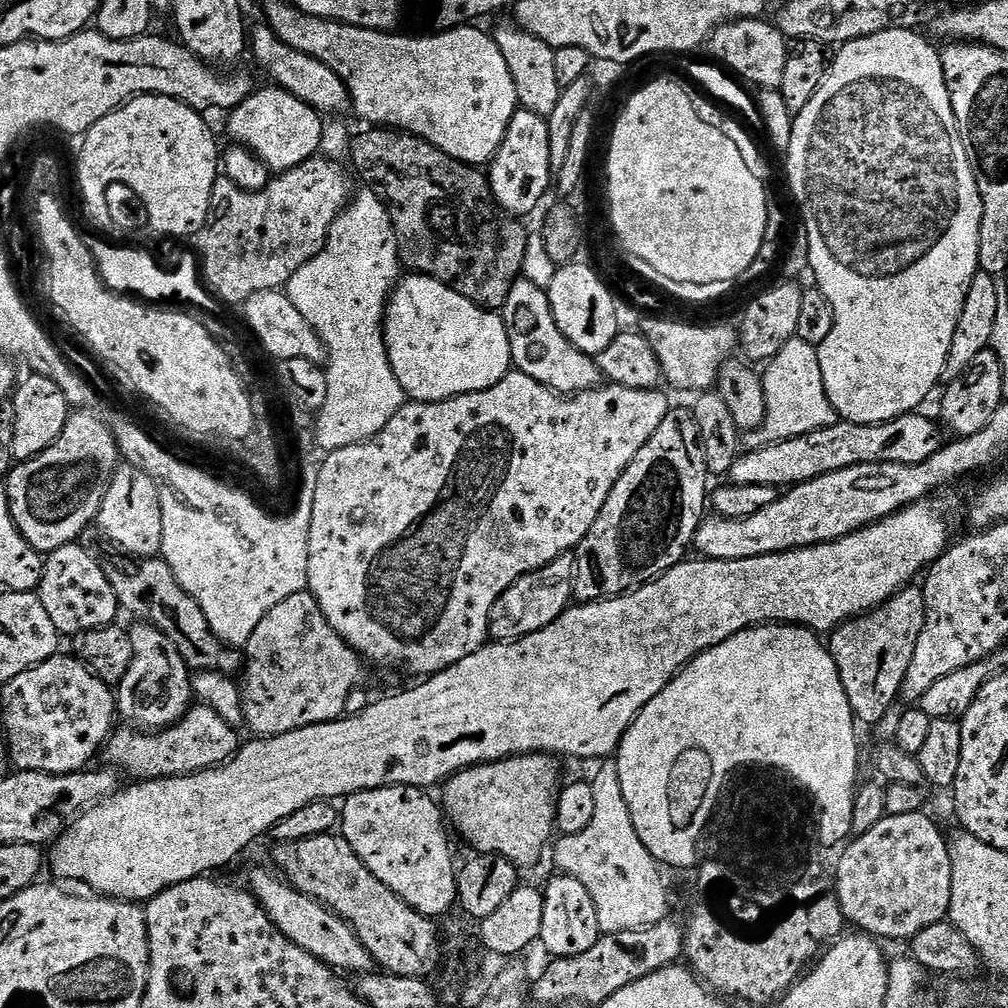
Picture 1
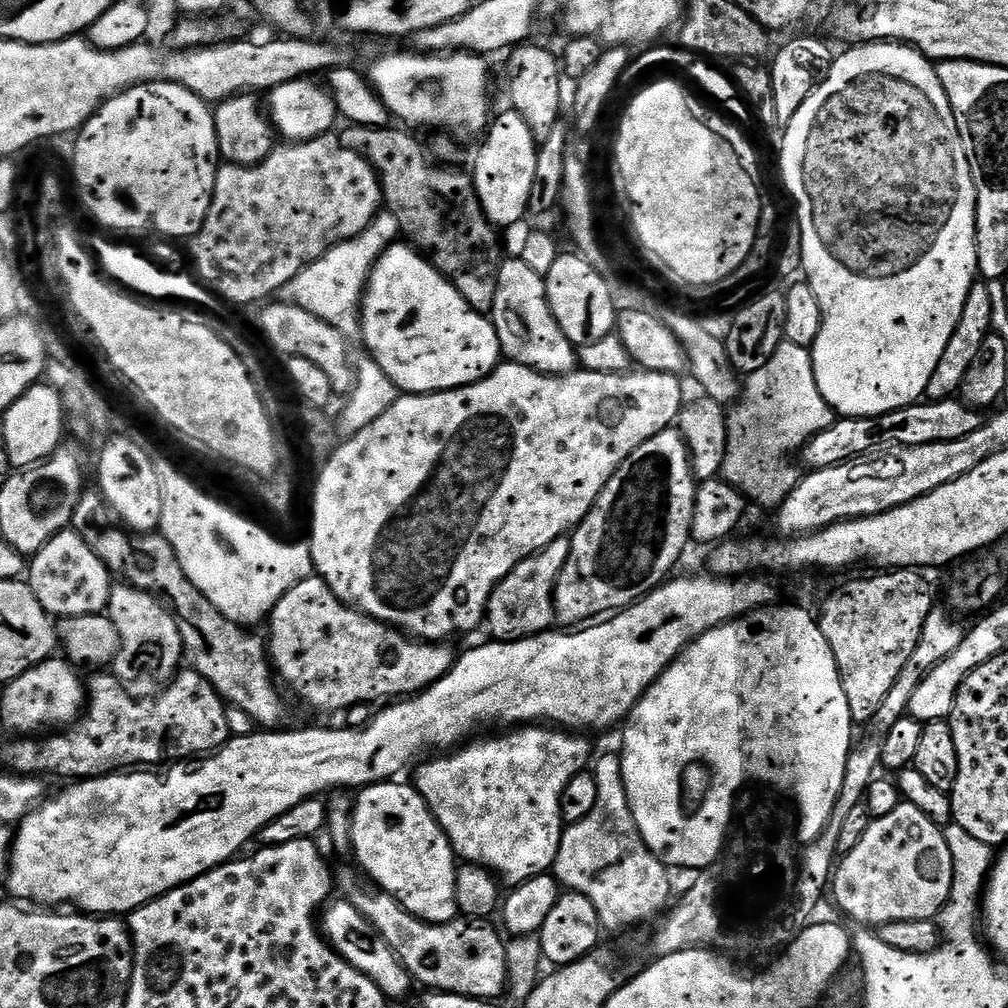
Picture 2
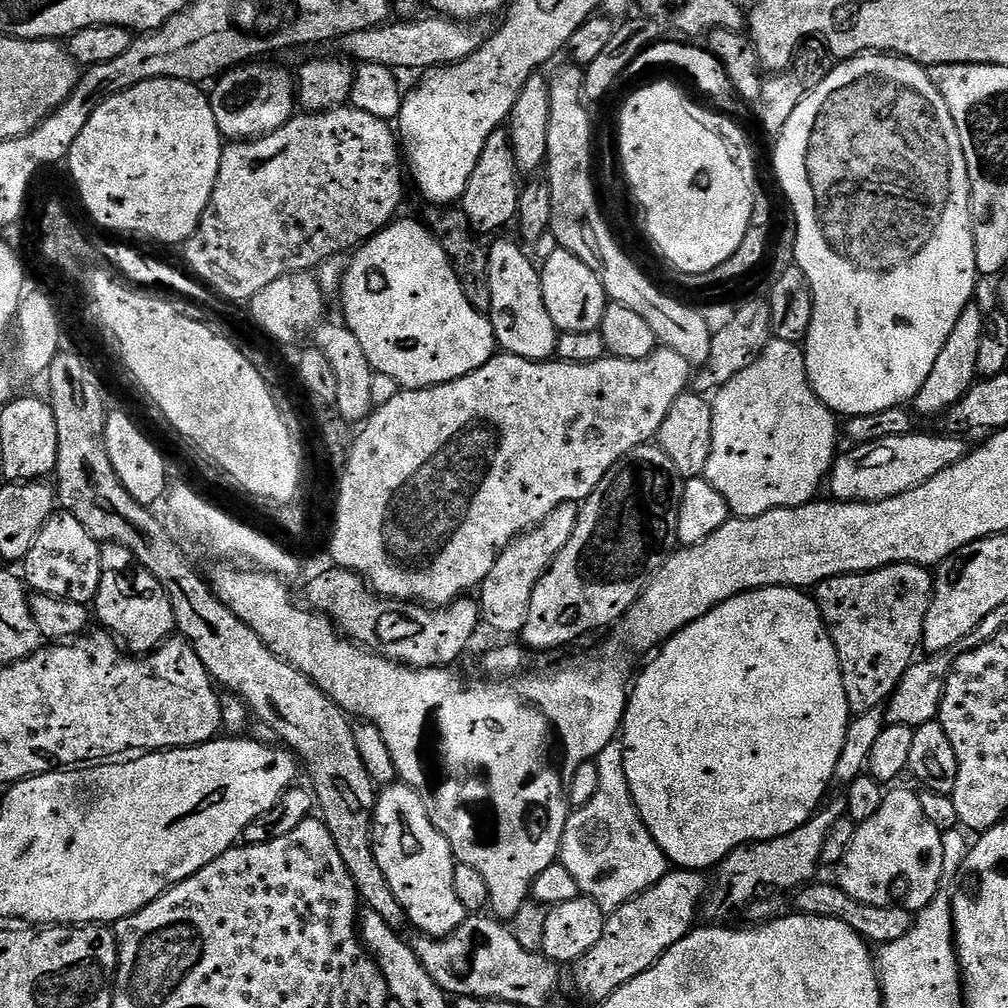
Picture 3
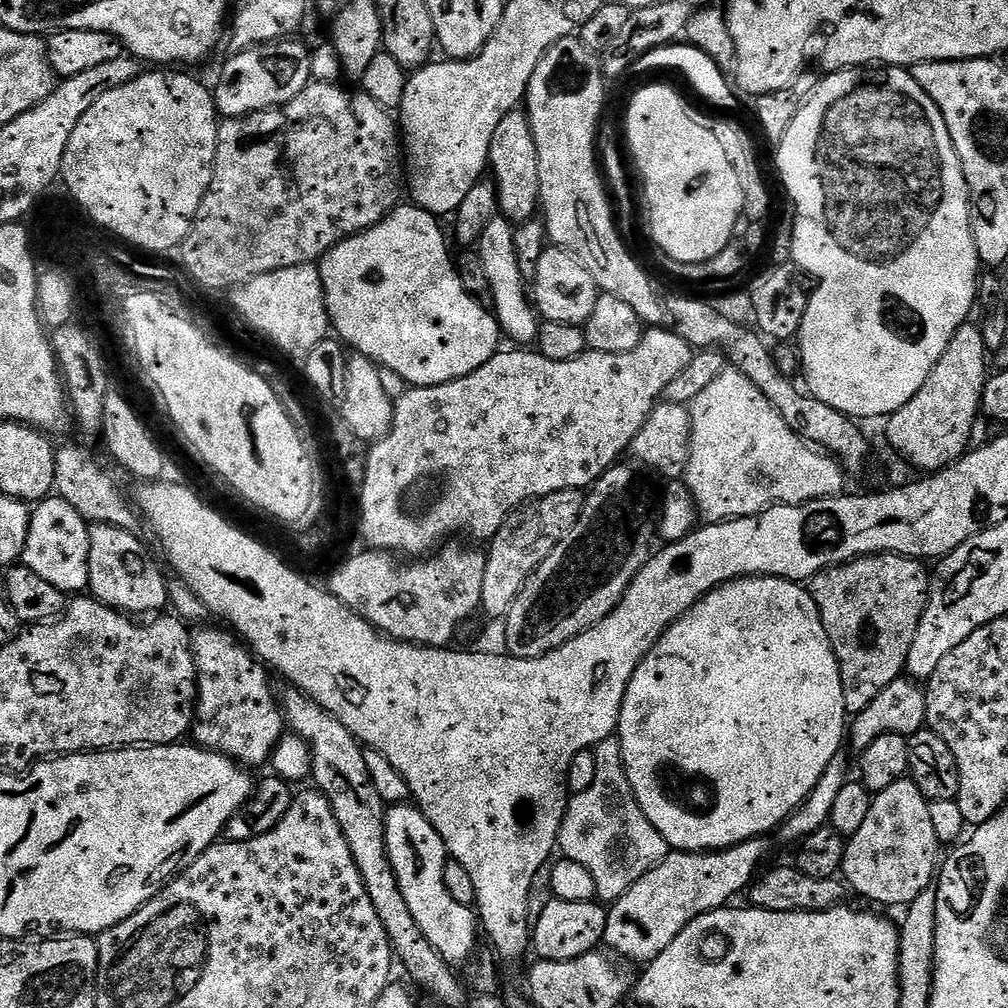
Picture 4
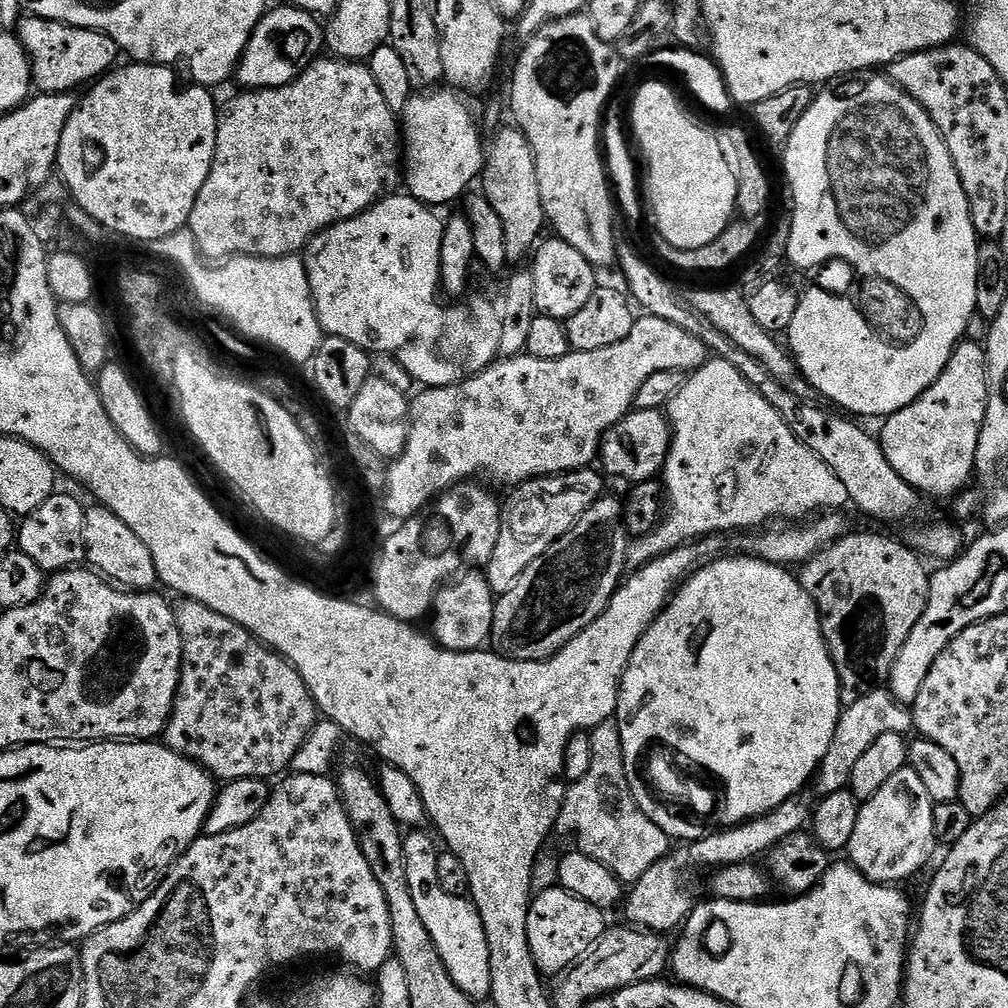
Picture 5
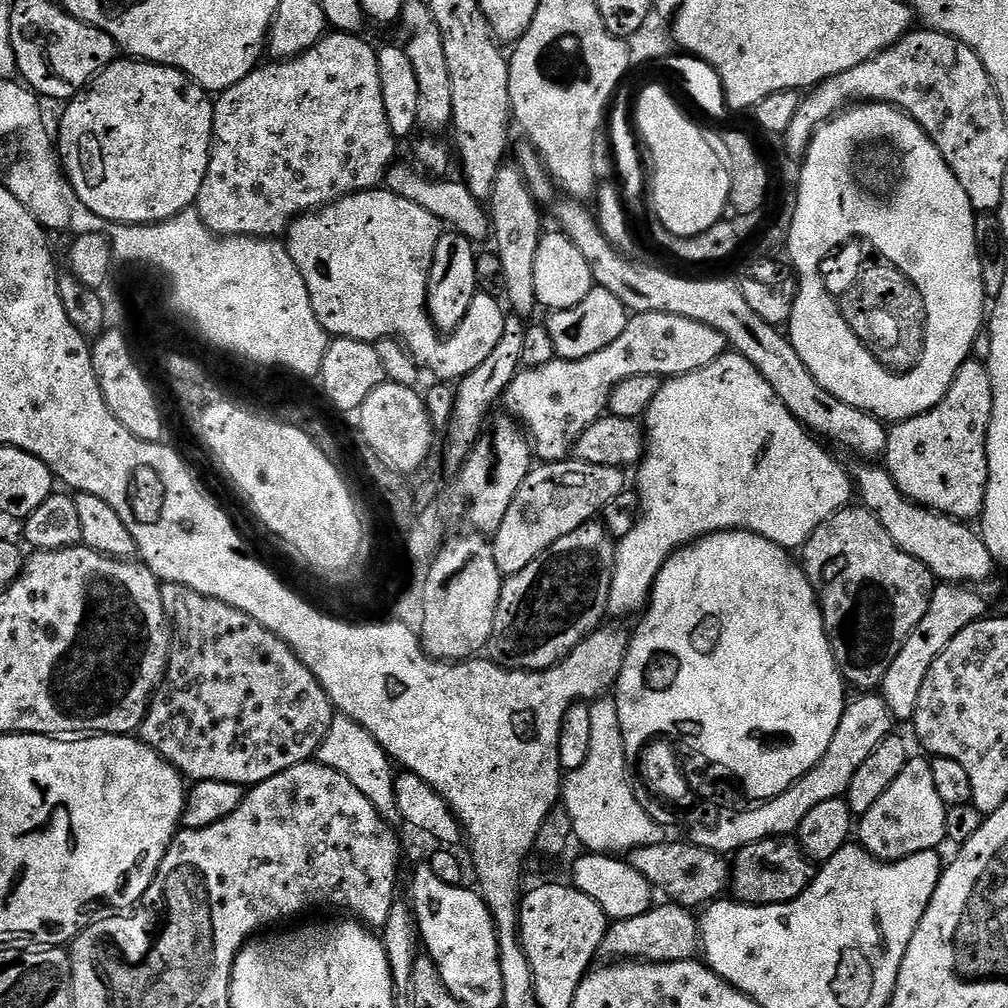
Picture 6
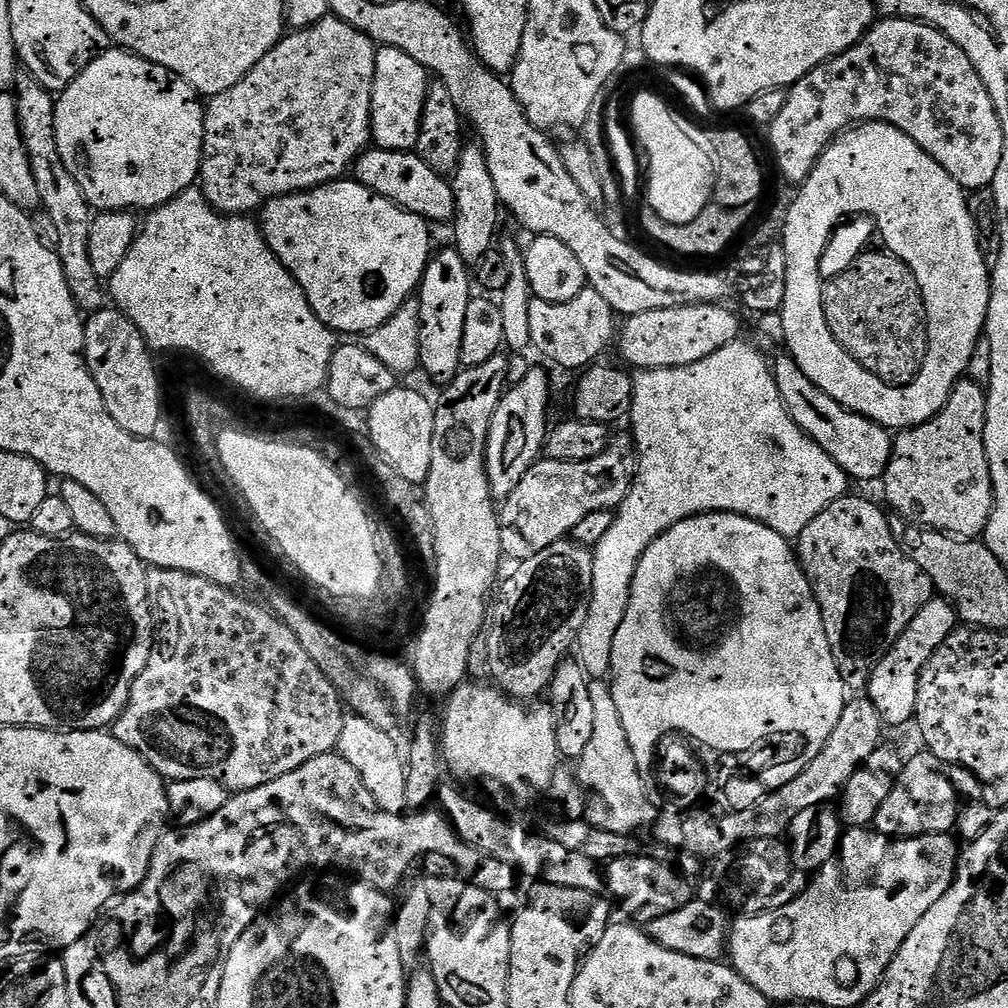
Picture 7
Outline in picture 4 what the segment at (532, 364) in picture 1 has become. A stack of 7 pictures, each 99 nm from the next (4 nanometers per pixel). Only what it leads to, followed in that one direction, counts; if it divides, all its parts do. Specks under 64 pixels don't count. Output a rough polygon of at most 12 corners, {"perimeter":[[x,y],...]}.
{"perimeter":[[497,216],[478,255],[501,333],[528,346],[540,333],[514,254],[514,224]]}

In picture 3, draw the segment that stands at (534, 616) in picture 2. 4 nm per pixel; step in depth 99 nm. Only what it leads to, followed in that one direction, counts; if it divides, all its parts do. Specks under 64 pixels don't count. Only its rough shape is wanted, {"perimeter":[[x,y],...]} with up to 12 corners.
{"perimeter":[[558,506],[502,550],[478,589],[494,631],[524,629],[530,594],[574,534]]}

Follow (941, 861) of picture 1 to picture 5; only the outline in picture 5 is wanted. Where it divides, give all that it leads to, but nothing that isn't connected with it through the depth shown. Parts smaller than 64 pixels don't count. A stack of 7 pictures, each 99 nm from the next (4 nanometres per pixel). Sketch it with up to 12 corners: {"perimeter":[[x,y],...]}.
{"perimeter":[[905,766],[861,803],[846,856],[870,882],[918,875],[934,804]]}

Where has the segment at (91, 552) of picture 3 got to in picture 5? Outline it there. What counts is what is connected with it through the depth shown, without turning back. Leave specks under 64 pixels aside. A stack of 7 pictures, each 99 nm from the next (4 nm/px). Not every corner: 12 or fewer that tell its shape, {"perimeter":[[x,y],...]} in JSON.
{"perimeter":[[63,490],[19,521],[45,574],[83,565],[84,510]]}

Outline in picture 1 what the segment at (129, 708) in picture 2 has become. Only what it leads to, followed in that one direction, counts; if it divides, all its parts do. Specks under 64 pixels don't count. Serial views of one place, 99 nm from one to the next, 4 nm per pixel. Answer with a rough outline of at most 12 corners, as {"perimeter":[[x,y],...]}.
{"perimeter":[[197,703],[170,728],[117,727],[102,756],[144,780],[193,776],[242,747]]}

